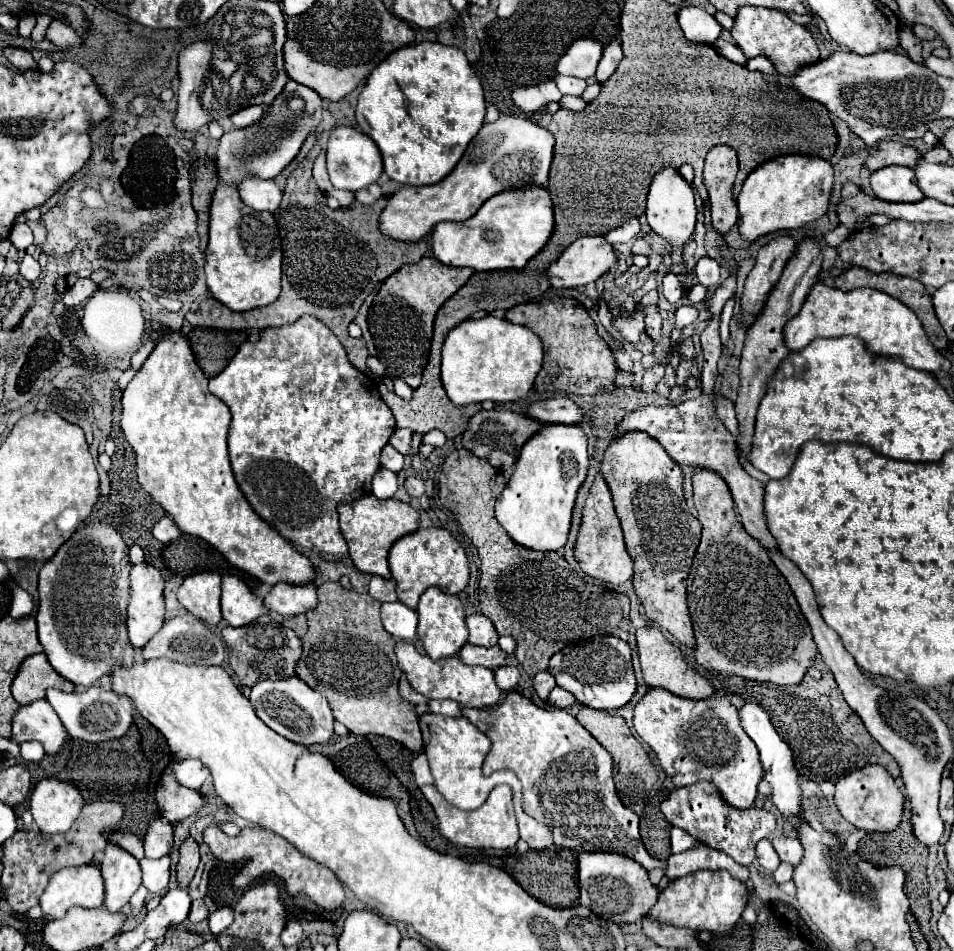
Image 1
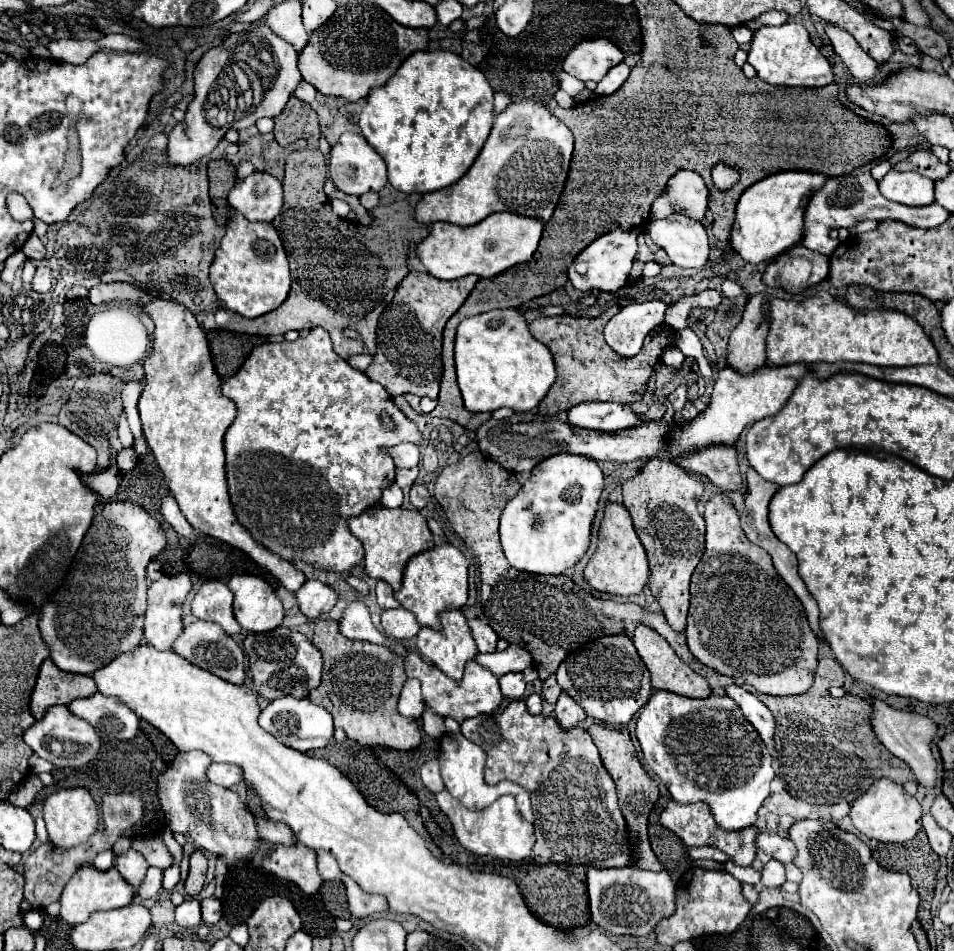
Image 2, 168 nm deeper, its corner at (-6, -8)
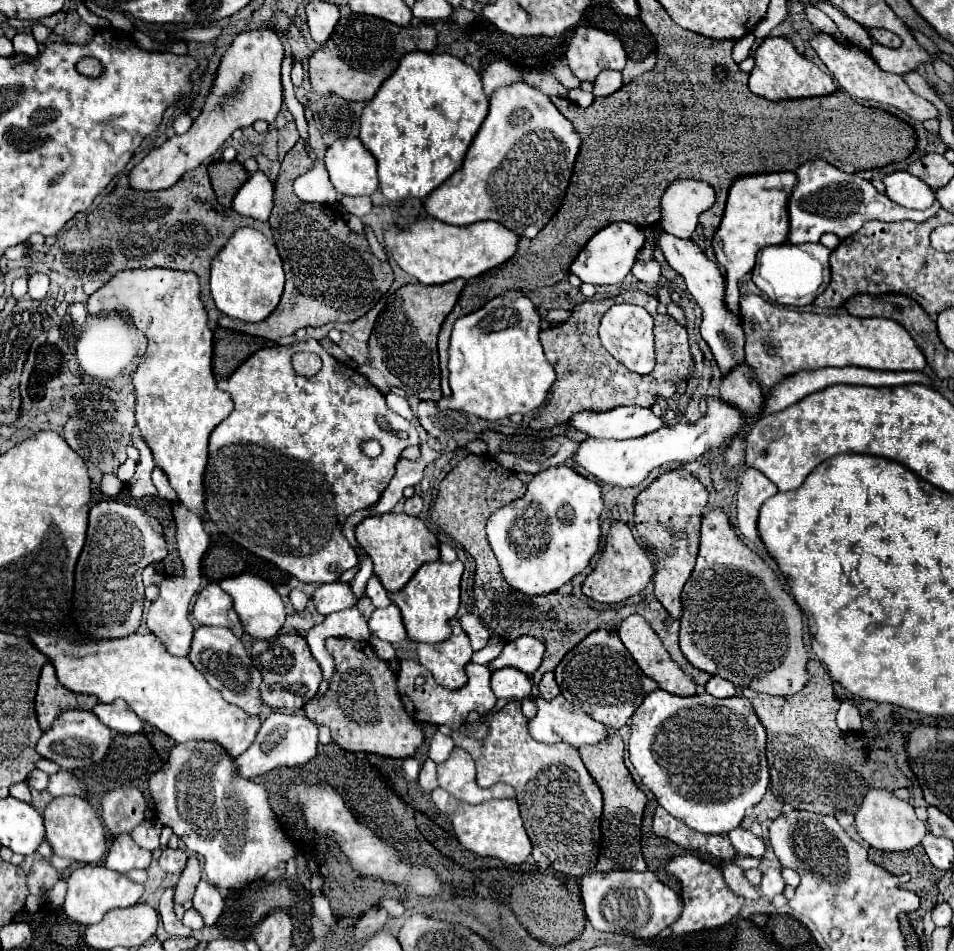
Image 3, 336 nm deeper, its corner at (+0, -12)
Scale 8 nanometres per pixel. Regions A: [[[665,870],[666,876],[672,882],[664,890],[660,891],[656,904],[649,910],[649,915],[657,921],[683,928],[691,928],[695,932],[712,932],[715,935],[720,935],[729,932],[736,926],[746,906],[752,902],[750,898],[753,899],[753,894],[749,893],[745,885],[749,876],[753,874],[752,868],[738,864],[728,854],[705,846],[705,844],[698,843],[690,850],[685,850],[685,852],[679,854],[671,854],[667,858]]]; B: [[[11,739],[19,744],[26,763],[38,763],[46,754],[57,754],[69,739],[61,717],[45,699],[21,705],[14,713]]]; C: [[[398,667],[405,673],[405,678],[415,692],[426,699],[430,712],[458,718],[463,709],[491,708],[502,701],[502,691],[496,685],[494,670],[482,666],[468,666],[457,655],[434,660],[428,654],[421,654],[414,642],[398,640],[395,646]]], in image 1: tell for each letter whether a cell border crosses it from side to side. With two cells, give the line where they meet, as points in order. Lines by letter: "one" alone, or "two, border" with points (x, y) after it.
A: two, border (672, 880), (687, 873), (700, 870), (723, 869), (744, 883)
B: two, border (19, 744), (26, 740), (37, 740), (43, 746), (46, 753)
C: two, border (429, 699), (449, 698), (456, 701), (463, 708)

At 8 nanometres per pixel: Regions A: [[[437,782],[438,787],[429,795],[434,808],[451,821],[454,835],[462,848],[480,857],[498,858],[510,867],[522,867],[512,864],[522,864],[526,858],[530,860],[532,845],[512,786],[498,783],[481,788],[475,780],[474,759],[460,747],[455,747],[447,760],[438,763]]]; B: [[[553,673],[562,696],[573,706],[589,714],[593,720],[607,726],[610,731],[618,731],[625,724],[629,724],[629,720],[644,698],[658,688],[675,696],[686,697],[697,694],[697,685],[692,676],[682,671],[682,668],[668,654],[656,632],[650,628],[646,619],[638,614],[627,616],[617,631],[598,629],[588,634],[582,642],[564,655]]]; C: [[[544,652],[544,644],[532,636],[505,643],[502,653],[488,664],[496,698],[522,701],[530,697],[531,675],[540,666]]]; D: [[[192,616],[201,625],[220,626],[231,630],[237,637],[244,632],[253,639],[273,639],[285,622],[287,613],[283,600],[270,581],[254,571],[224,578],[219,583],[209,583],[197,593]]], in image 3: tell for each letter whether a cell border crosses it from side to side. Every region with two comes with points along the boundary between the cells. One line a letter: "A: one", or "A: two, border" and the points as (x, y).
A: two, border (438, 787), (443, 788), (461, 801), (473, 804), (495, 798), (516, 799)
B: two, border (617, 631), (617, 636), (635, 663), (656, 682), (658, 687)
C: two, border (491, 672), (494, 669), (503, 667), (515, 667), (530, 677)
D: two, border (219, 583), (219, 587), (231, 599), (235, 614), (244, 631)

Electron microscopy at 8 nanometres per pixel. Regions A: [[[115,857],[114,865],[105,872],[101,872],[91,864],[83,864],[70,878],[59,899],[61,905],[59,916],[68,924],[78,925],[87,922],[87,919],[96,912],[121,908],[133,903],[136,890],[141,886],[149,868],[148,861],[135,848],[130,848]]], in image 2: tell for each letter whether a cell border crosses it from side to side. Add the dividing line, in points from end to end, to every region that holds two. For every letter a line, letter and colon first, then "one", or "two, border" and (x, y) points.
A: two, border (114, 865), (118, 872), (136, 889)

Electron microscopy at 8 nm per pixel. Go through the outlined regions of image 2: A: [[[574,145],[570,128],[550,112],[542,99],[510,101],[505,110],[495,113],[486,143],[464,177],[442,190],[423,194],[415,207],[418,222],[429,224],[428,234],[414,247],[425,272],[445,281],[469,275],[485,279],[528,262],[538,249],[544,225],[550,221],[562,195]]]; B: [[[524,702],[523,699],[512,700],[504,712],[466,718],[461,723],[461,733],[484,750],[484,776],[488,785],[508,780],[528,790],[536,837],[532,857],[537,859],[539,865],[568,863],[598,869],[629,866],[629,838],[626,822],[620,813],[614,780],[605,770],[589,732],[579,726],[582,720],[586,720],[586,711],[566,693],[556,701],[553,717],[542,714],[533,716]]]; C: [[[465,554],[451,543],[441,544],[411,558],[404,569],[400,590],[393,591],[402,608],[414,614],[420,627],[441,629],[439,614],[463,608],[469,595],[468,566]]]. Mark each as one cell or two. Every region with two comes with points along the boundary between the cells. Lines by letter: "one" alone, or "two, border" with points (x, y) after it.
A: two, border (545, 222), (533, 216), (495, 211), (471, 225), (461, 226), (445, 221), (429, 225)
B: two, border (553, 716), (557, 725), (563, 730), (578, 726)
C: one

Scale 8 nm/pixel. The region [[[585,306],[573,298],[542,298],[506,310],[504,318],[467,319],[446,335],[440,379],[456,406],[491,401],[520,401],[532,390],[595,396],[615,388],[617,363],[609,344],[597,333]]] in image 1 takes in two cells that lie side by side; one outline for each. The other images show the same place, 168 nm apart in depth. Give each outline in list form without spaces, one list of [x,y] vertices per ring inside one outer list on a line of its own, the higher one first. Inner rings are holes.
[[[542,298],[506,310],[505,320],[529,328],[540,338],[544,356],[534,391],[559,391],[573,396],[595,396],[615,388],[617,363],[609,344],[597,333],[585,306],[573,298]]]
[[[486,315],[479,320],[463,320],[450,330],[443,342],[440,364],[442,387],[448,399],[456,406],[484,401],[496,404],[520,401],[534,390],[535,378],[542,368],[543,356],[540,338],[529,328],[492,315]]]

